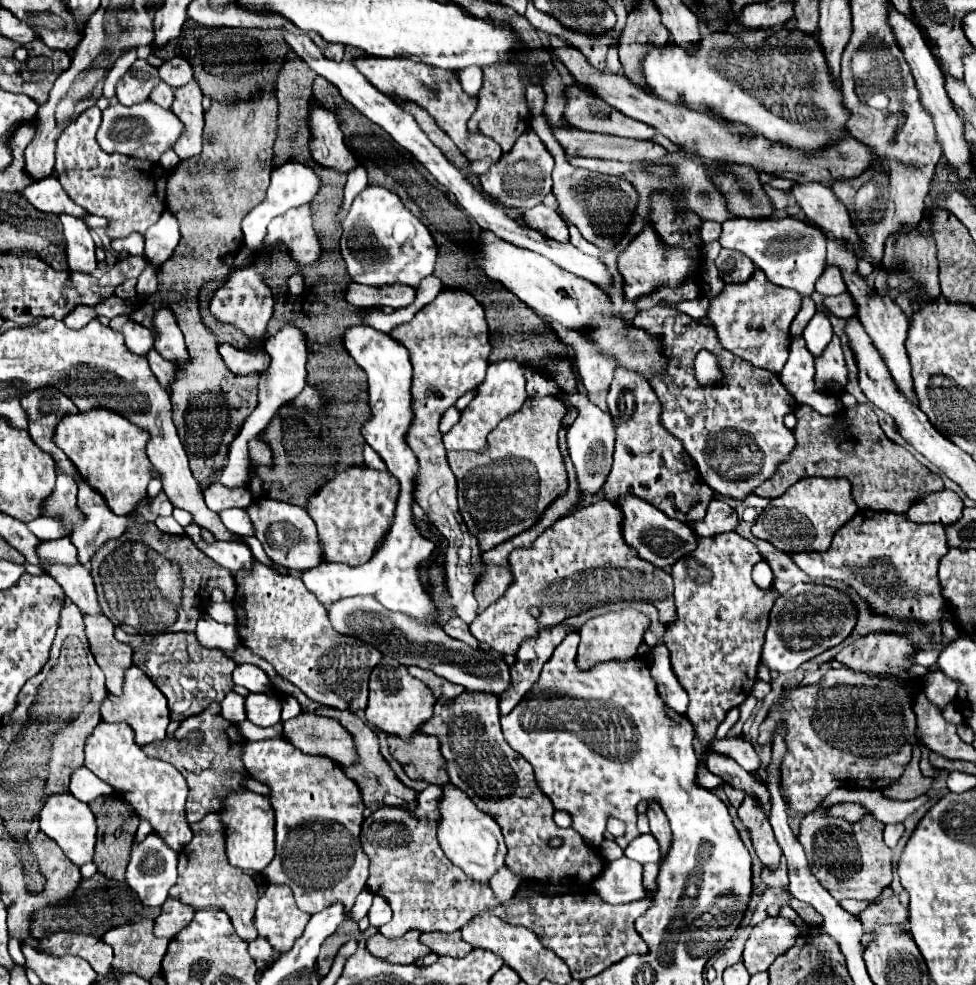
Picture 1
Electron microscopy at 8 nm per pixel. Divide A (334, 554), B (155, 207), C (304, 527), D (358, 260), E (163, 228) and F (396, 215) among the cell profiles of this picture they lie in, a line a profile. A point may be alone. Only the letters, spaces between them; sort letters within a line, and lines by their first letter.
A
B
C
D F
E

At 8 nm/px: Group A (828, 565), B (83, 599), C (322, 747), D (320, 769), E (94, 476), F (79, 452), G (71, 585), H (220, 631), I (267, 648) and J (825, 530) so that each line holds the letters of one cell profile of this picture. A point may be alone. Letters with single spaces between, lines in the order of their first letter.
A
B G
C
D
E F
H
I
J

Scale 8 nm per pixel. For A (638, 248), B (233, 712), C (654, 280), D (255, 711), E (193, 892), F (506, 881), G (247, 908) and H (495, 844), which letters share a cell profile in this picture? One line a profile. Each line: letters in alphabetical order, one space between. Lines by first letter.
A C
B
D
E G
F
H

